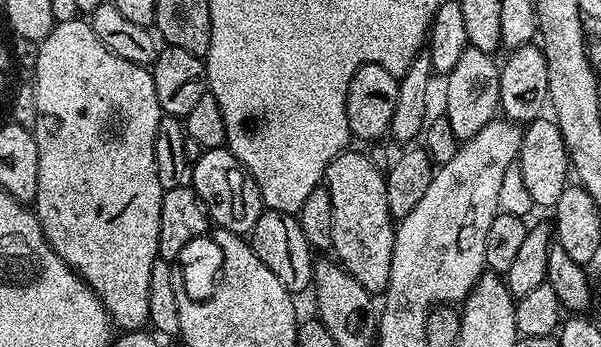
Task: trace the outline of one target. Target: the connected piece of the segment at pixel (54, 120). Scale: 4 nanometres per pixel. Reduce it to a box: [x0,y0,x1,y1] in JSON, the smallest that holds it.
[33,17,164,331]

